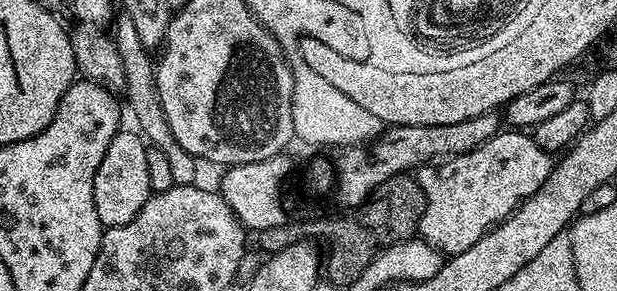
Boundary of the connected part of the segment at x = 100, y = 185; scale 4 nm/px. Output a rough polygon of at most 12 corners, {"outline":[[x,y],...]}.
{"outline":[[119,130],[96,170],[103,229],[124,226],[152,195],[147,141]]}

